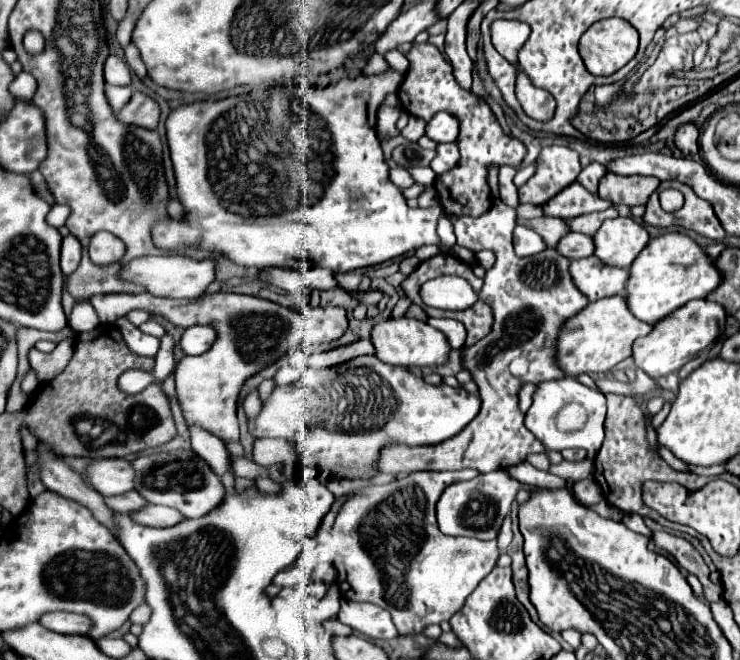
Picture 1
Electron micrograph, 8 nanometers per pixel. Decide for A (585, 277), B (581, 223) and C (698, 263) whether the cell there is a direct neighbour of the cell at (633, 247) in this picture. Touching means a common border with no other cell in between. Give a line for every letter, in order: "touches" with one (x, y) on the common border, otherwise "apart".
A: touches (606, 264)
B: touches (602, 222)
C: touches (638, 252)

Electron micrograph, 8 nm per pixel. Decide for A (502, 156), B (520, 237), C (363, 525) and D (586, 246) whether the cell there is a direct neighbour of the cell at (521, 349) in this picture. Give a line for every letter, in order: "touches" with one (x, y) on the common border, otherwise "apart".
A: touches (469, 215)
B: touches (515, 251)
C: touches (440, 470)
D: touches (562, 254)

